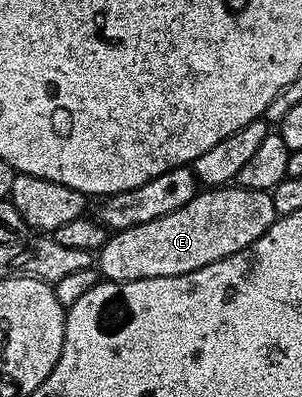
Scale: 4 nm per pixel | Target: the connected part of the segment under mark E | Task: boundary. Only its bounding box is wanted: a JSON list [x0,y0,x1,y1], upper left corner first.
[97,184,277,282]

